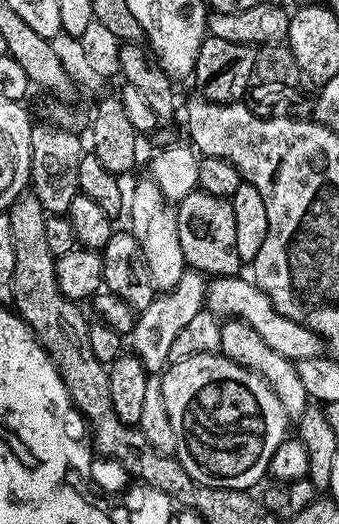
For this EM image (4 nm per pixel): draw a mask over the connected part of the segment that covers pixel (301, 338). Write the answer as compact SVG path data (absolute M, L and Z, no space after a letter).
M213 278L209 282L208 292L204 294L204 302L207 310L211 311L213 315L224 319L240 319L246 325L250 325L250 329L254 329L258 333L258 337L262 337L262 341L266 341L266 345L270 345L270 349L274 349L274 353L282 353L282 357L299 361L315 359L321 354L320 336L309 327L290 321L290 317L282 317L282 313L278 313L278 309L274 309L270 297L258 290L255 283L247 278Z

